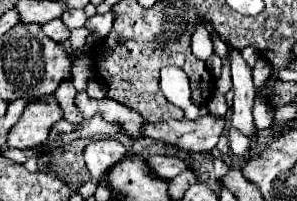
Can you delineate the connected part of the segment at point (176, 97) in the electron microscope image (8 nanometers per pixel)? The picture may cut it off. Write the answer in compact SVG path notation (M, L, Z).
M175 66L160 71L160 89L169 102L185 112L185 118L195 120L207 114L207 106L195 106L191 102L191 87L188 76Z

